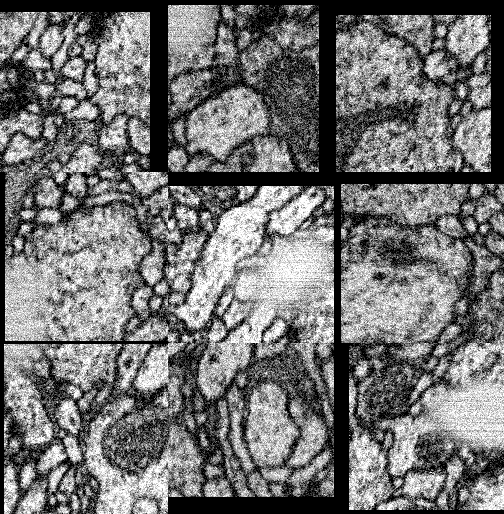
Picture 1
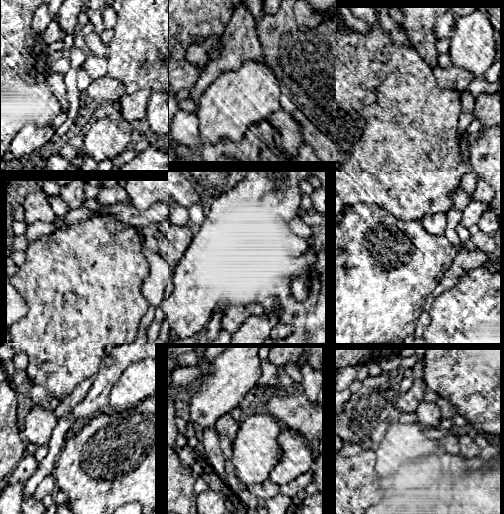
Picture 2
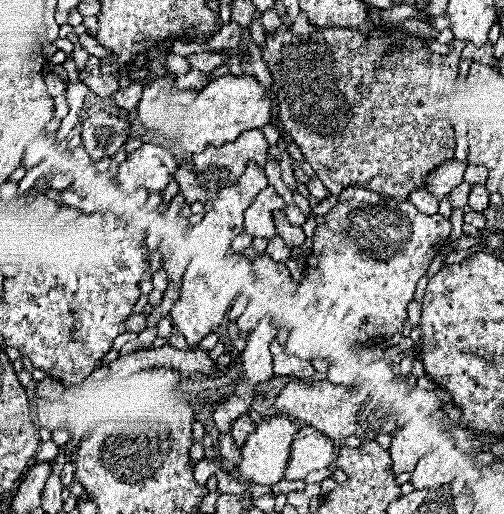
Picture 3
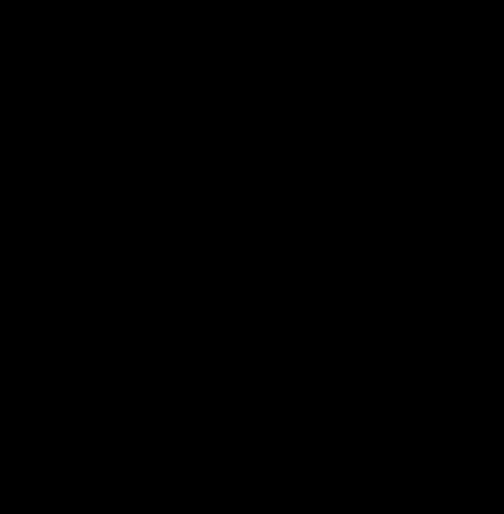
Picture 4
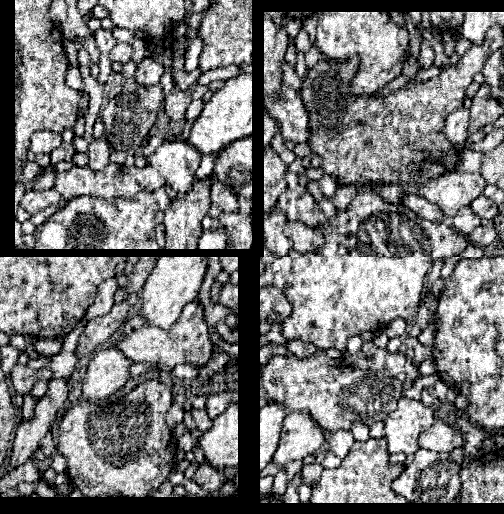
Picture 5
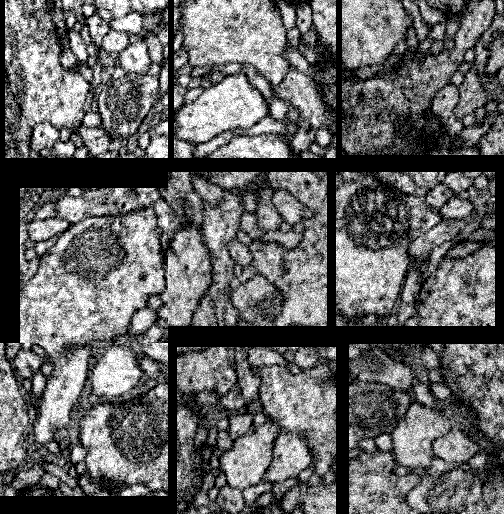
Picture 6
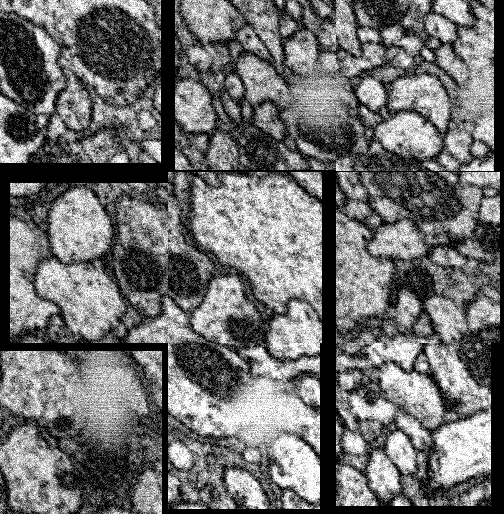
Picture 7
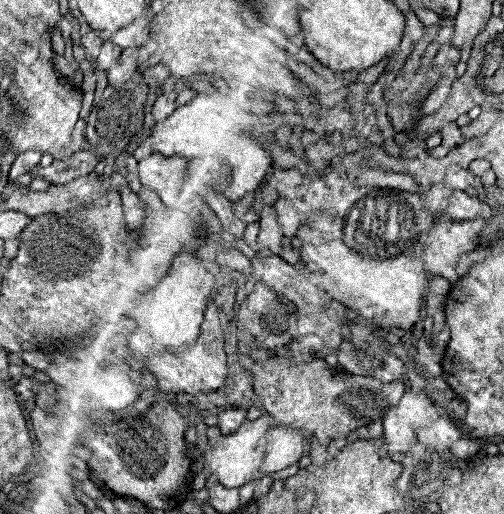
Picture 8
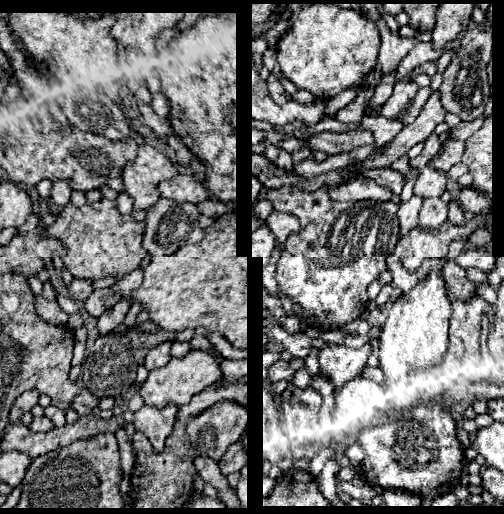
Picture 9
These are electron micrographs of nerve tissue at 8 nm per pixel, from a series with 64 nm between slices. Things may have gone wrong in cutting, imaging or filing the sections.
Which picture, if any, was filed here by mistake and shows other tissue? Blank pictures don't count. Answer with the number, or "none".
7

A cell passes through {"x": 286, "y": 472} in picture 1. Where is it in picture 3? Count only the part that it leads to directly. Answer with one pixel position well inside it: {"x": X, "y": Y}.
{"x": 286, "y": 487}

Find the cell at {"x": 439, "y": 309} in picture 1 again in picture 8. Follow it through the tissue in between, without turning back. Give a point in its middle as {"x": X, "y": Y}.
{"x": 374, "y": 281}

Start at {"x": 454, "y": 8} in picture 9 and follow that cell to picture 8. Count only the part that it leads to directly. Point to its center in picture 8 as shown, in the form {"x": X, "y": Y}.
{"x": 477, "y": 5}

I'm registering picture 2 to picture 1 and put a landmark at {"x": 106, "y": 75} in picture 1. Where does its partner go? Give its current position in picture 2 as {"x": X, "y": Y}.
{"x": 127, "y": 49}

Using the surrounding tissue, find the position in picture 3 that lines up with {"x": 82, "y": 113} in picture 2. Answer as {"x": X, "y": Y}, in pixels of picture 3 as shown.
{"x": 78, "y": 113}

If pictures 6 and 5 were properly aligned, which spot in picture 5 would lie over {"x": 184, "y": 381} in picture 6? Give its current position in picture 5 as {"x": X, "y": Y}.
{"x": 154, "y": 360}

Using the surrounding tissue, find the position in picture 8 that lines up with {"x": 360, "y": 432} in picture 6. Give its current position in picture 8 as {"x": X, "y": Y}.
{"x": 353, "y": 422}

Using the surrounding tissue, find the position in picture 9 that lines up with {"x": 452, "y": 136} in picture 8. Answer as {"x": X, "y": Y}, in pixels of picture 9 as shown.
{"x": 432, "y": 145}

